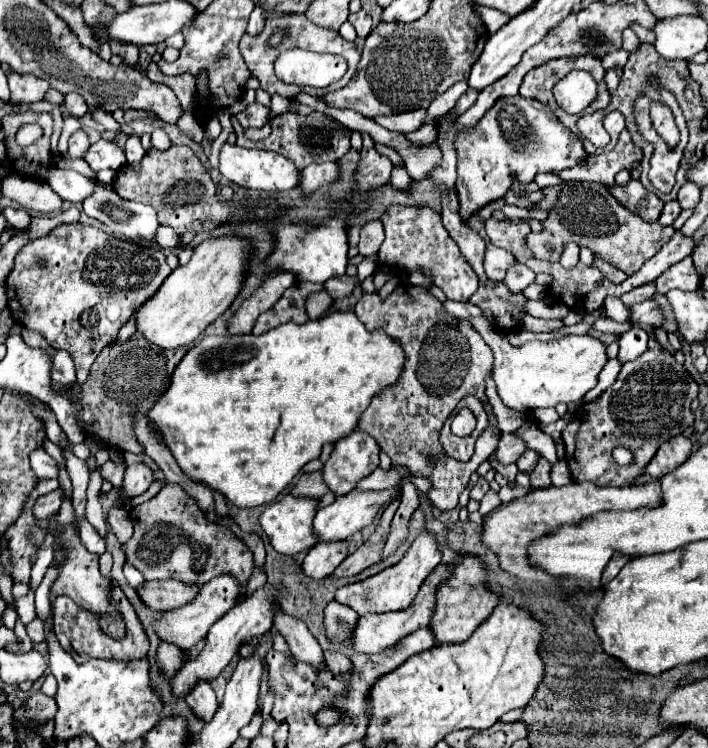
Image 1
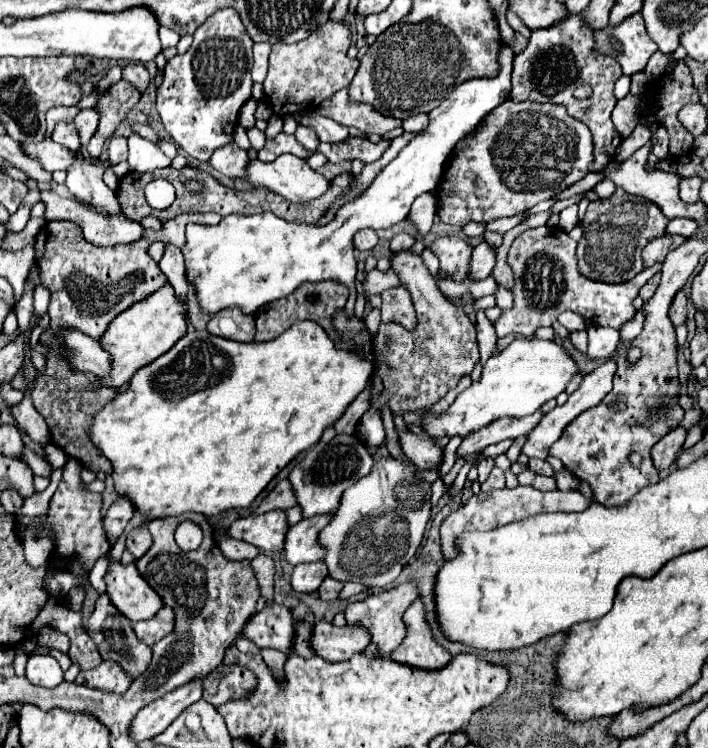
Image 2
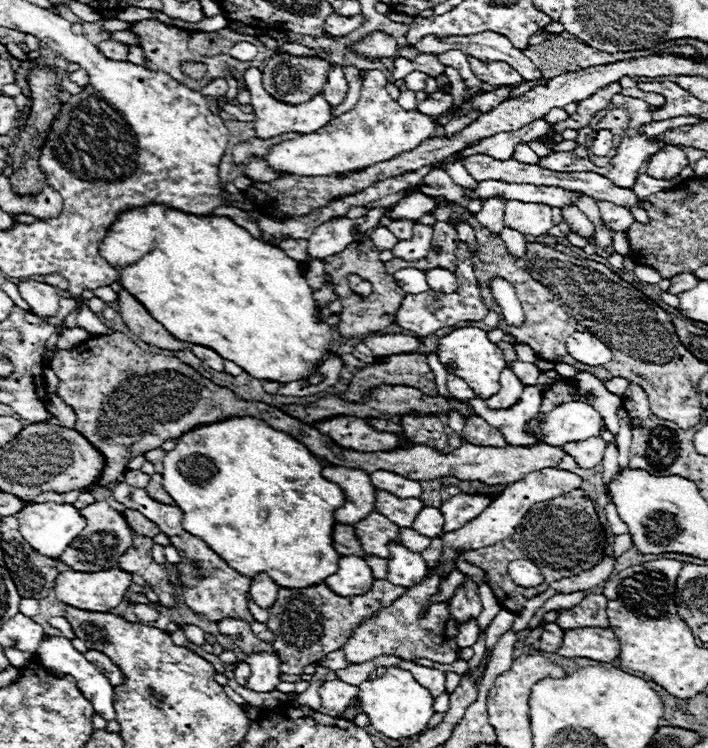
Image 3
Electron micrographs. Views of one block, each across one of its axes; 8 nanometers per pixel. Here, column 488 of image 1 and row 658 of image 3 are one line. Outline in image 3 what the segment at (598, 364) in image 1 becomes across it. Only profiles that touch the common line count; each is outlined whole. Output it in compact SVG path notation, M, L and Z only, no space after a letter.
M336 650L336 652L328 654L328 656L324 656L324 660L320 660L320 666L330 668L330 670L334 670L334 672L336 672L336 670L340 670L340 668L348 668L350 664L348 664L348 660L346 660L344 652Z

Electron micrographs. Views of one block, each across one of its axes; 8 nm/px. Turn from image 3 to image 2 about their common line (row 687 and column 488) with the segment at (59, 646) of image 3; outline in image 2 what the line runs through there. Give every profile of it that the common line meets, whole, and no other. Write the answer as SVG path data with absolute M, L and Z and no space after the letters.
M510 46L500 48L498 64L500 72L494 78L472 78L456 86L452 96L430 112L430 124L400 150L400 154L358 198L342 204L328 224L316 226L306 222L288 222L274 214L230 214L216 226L188 224L188 242L182 252L186 258L186 276L198 288L200 306L210 314L234 306L250 314L268 302L290 296L304 282L336 280L349 290L345 310L348 316L352 316L357 298L354 286L356 260L352 254L354 234L364 228L380 230L394 226L406 218L412 202L422 192L436 188L436 180L442 174L442 166L454 146L470 130L474 130L490 110L508 98L514 64L514 52Z

